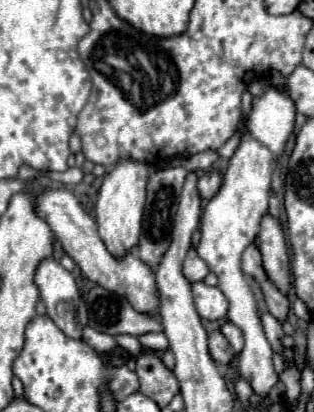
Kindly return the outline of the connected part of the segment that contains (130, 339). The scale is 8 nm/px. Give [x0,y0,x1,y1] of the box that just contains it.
[115,335,141,357]

